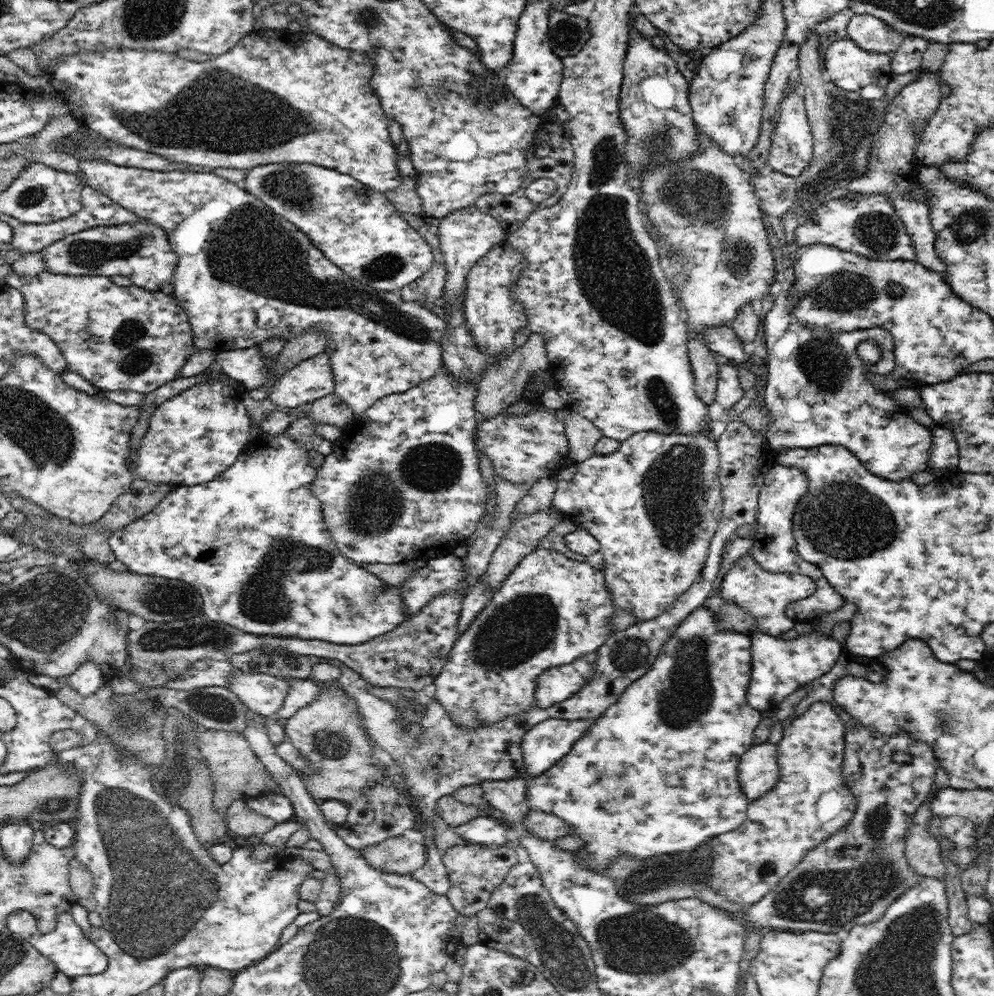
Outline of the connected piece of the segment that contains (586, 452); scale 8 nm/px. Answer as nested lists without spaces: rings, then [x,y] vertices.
[[[565,407],[556,413],[560,415],[560,419],[564,419],[566,425],[566,437],[573,449],[569,453],[570,460],[578,463],[594,456],[594,444],[602,438],[602,431],[587,418]]]

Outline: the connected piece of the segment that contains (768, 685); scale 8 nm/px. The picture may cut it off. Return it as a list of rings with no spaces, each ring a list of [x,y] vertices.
[[[814,630],[795,640],[782,640],[760,631],[750,636],[753,666],[746,701],[761,713],[775,714],[779,704],[789,694],[828,673],[845,651],[844,646],[832,636],[820,635]]]

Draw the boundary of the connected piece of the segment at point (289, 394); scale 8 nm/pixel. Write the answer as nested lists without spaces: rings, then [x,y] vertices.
[[[324,351],[299,362],[274,381],[268,393],[271,402],[287,410],[307,407],[312,401],[335,393],[330,357]]]

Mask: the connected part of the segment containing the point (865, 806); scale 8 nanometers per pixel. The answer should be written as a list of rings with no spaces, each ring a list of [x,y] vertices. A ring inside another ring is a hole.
[[[846,711],[838,712],[838,715],[846,728],[842,775],[850,793],[856,797],[854,816],[844,828],[809,850],[802,862],[782,878],[774,890],[748,907],[743,921],[754,931],[763,927],[776,931],[818,931],[838,935],[844,940],[853,926],[877,921],[894,900],[923,879],[912,871],[905,857],[905,840],[916,809],[928,798],[935,783],[937,760],[932,747],[926,741],[904,733],[858,736],[858,722],[850,720]]]

